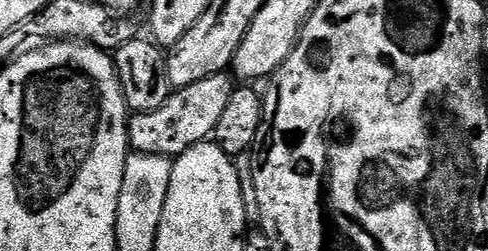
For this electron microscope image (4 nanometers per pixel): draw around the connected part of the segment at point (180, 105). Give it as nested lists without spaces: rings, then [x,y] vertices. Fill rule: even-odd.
[[[229,71],[217,72],[192,86],[175,88],[160,110],[136,112],[128,120],[128,138],[134,152],[176,158],[197,144],[205,144],[215,135],[220,118],[236,89],[236,80]]]

